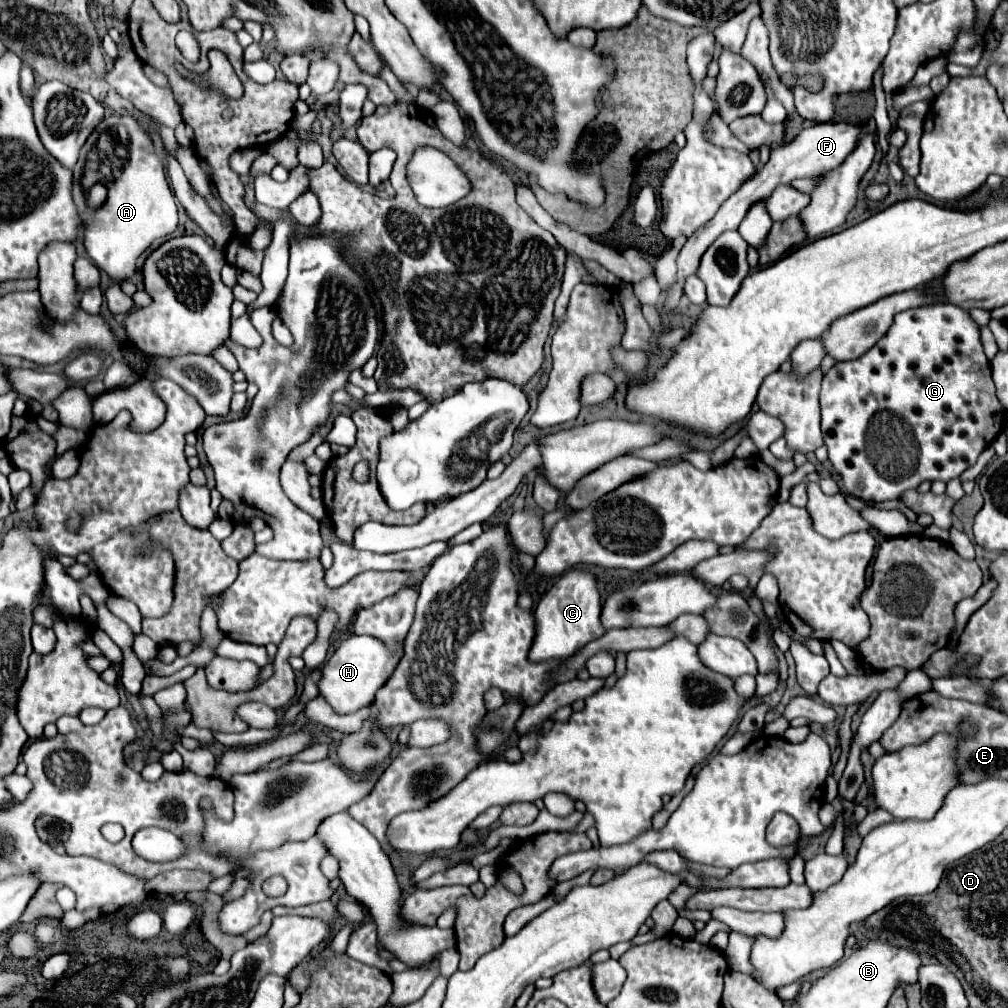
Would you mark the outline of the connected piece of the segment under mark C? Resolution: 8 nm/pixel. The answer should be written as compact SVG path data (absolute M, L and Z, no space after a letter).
M569 569L551 585L535 609L537 617L537 635L531 647L533 661L545 661L551 657L569 657L579 647L587 645L593 639L599 639L605 633L601 623L601 593L597 589L595 575L585 569Z

